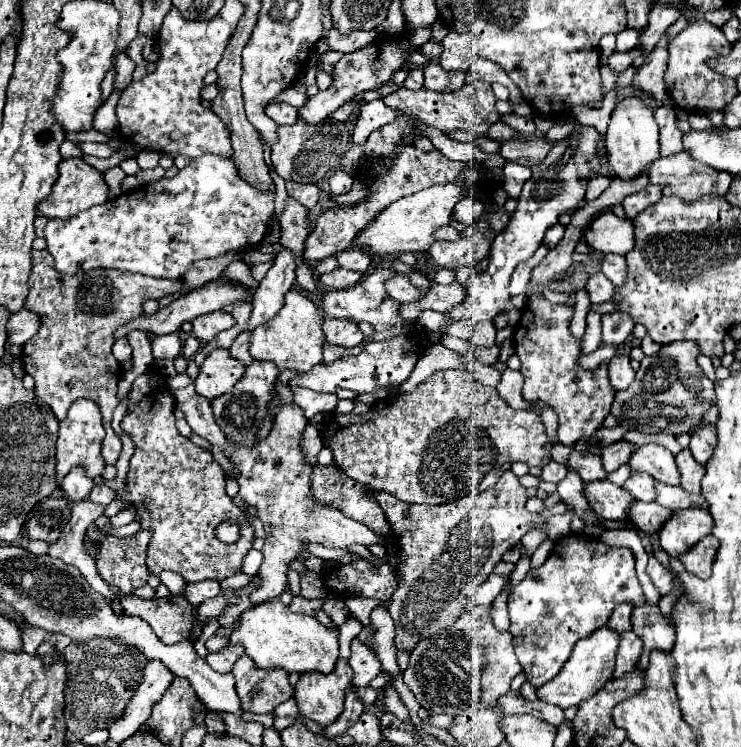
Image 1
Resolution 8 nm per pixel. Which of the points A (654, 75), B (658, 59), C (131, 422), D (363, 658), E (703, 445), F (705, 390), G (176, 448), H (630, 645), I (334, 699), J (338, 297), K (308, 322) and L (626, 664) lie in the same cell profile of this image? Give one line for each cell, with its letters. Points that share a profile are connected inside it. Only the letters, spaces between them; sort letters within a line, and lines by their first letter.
A B
C G
D
E
F
H L
I
J
K

